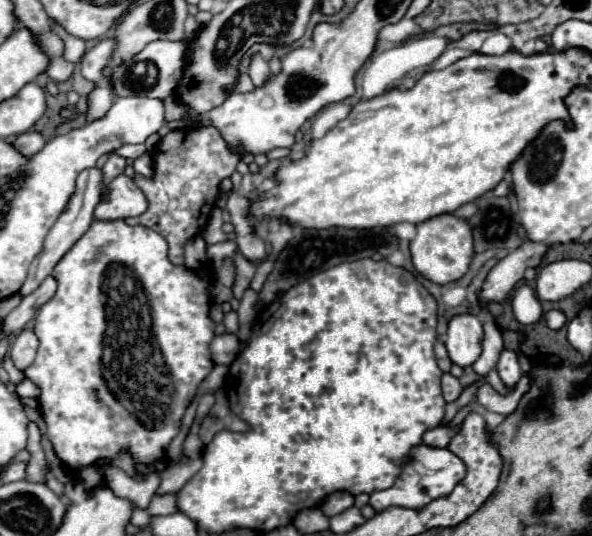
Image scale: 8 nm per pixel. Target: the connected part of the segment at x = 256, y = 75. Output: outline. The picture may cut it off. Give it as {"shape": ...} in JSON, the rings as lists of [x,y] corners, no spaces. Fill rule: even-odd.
{"shape":[[[258,54],[252,56],[252,64],[250,64],[250,78],[256,86],[264,86],[264,82],[270,78],[270,68],[268,62],[262,60]]]}

